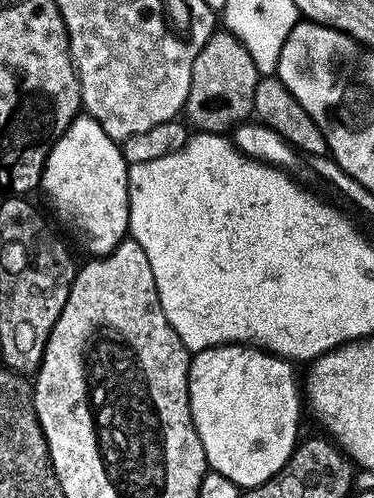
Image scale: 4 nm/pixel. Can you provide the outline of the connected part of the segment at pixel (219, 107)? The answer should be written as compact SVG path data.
M214 29L191 68L191 88L183 111L188 125L203 134L228 135L253 114L258 77L251 52L229 30Z

